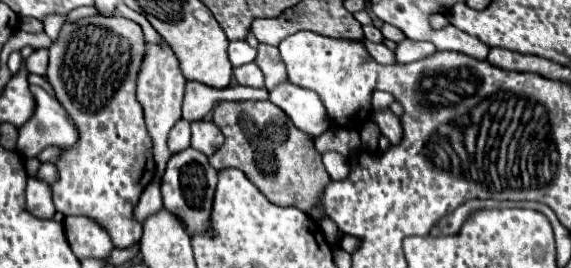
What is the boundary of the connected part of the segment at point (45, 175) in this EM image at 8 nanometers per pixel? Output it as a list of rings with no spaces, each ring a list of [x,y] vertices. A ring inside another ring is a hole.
[[[43,163],[43,165],[37,169],[37,173],[35,173],[33,177],[35,177],[35,179],[39,179],[39,181],[47,181],[47,183],[55,181],[55,179],[57,179],[55,165],[53,165],[53,163]]]

